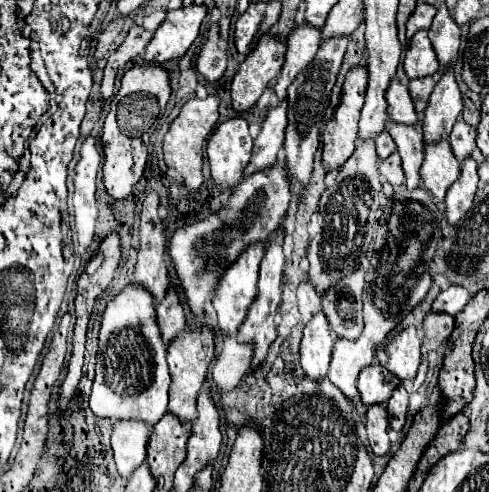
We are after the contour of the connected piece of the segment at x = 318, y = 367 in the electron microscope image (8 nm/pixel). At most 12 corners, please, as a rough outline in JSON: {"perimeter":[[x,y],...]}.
{"perimeter":[[319,311],[303,331],[301,367],[313,379],[327,375],[333,337]]}

